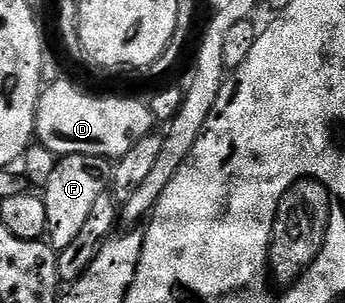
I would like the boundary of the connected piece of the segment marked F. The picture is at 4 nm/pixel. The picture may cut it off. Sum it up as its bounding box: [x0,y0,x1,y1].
[43,155,111,249]

